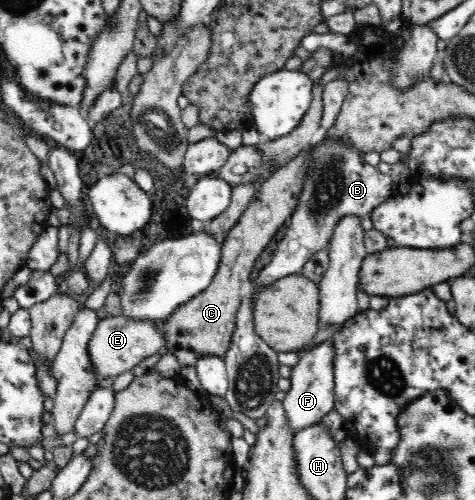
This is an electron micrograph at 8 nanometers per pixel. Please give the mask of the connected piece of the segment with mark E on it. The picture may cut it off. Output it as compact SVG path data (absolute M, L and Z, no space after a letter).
M109 316L98 320L90 339L87 341L86 347L88 357L90 357L90 366L92 366L92 374L95 381L114 380L119 375L131 371L136 365L150 355L154 355L158 349L165 345L163 335L157 332L157 326L147 321L132 321L123 316Z

